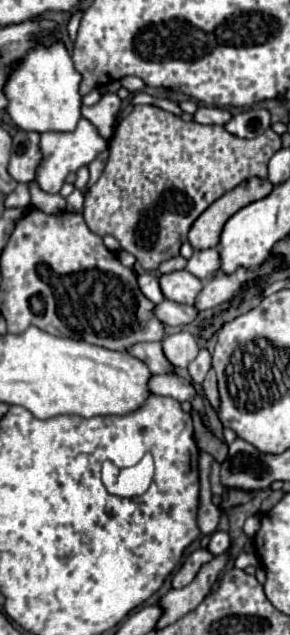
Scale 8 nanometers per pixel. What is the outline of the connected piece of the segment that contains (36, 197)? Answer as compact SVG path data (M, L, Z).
M34 180L28 182L28 190L30 190L30 196L32 196L32 204L42 212L58 214L66 208L66 200L60 194L48 194L48 192L40 190Z

